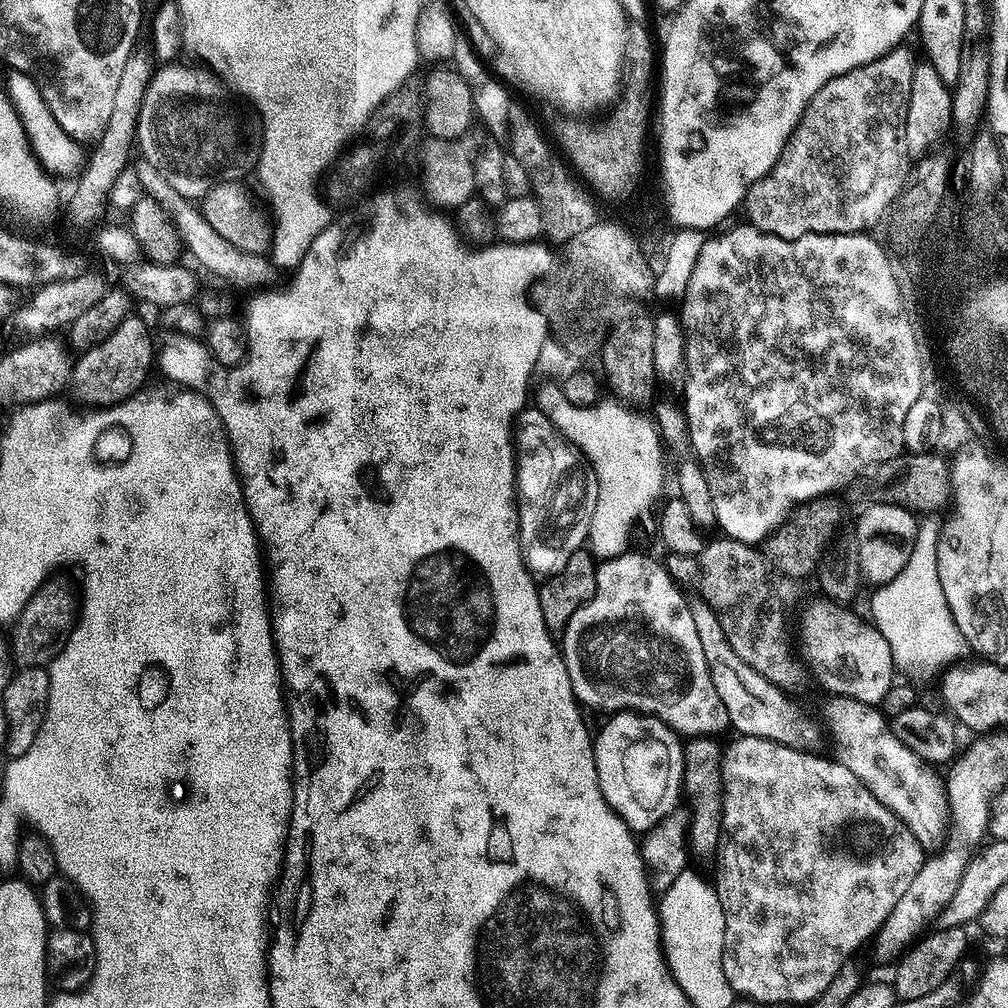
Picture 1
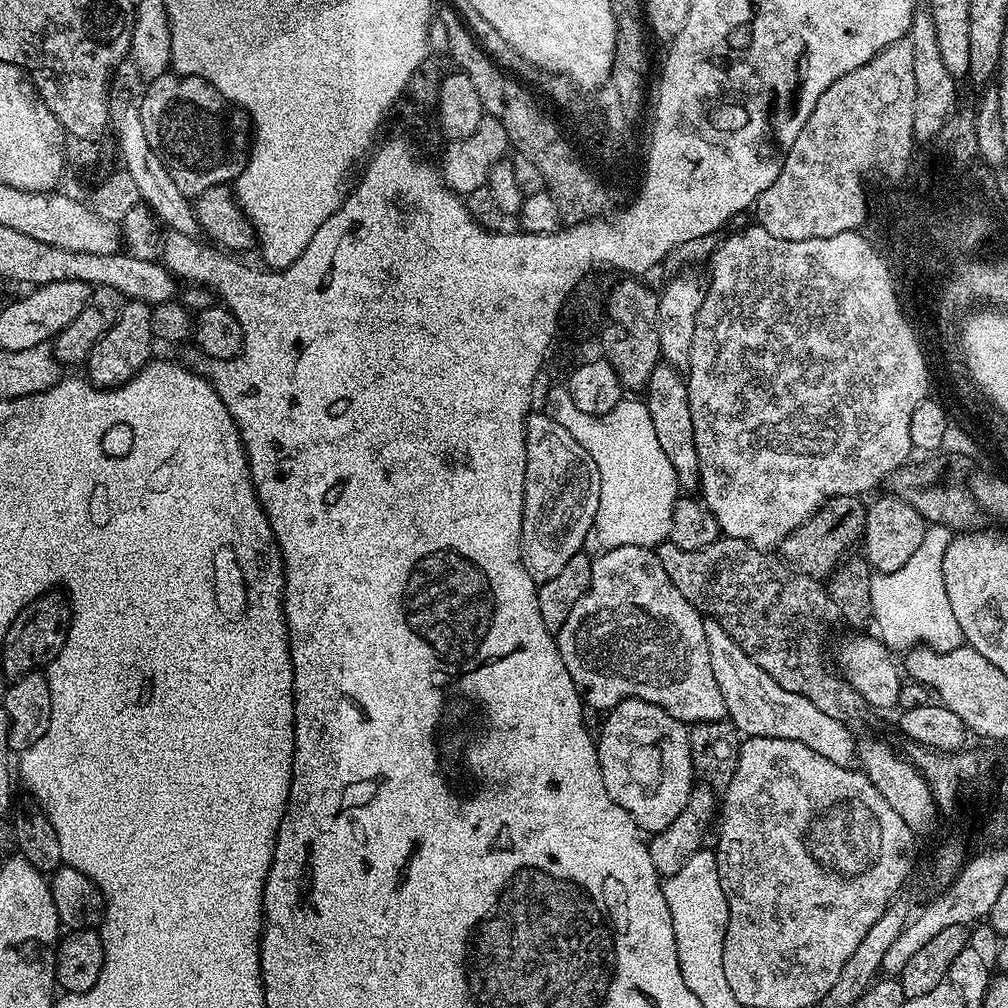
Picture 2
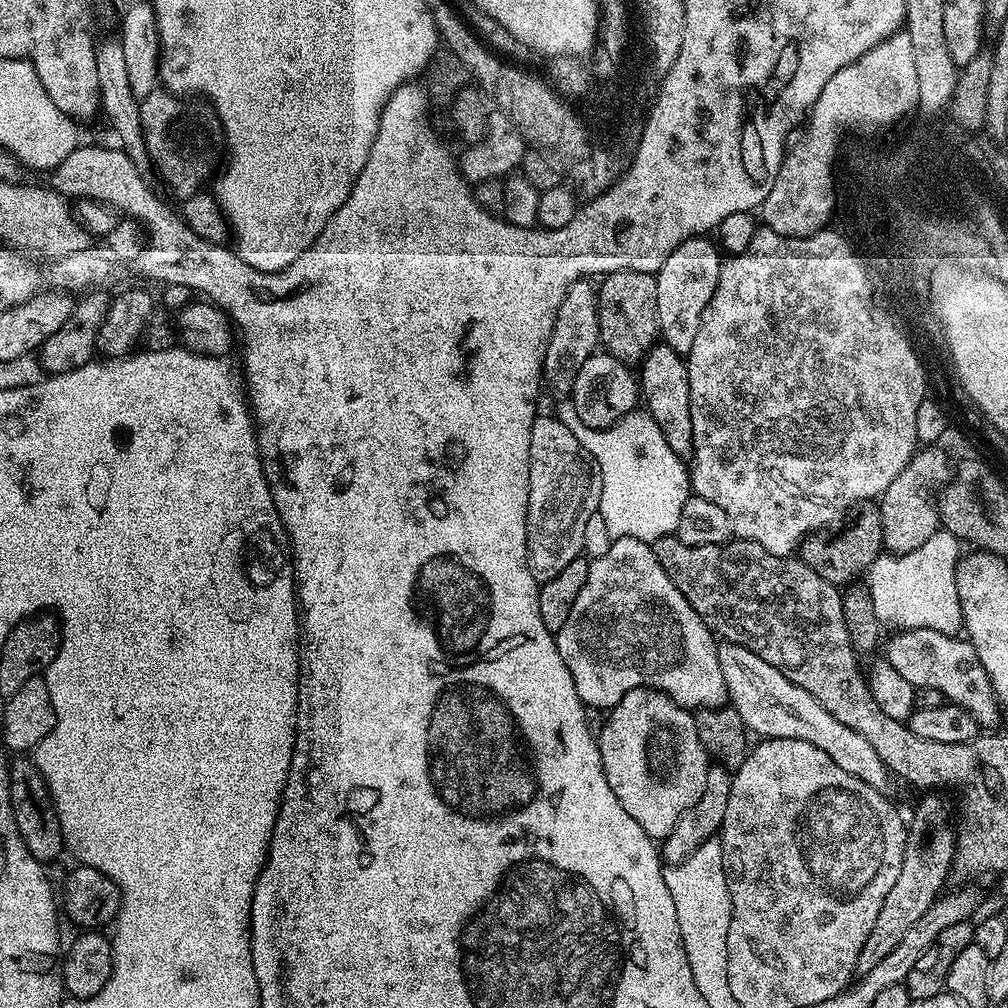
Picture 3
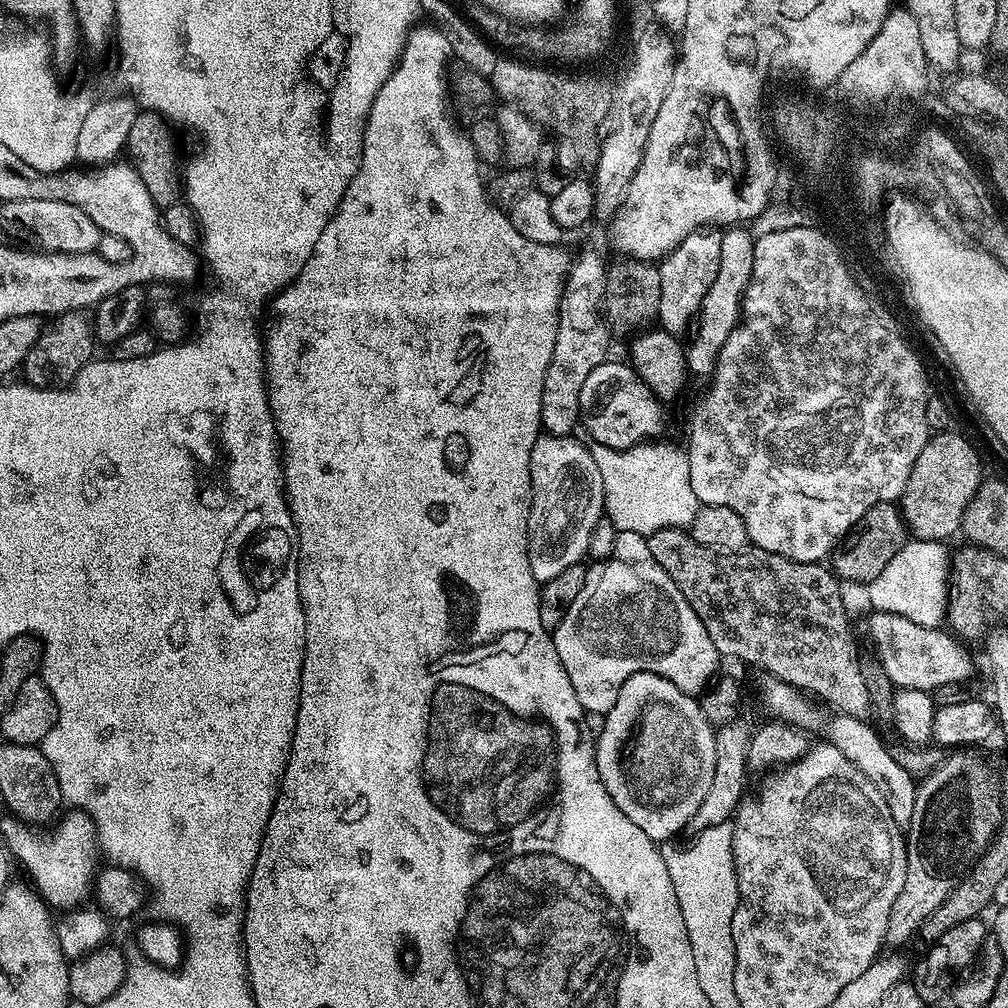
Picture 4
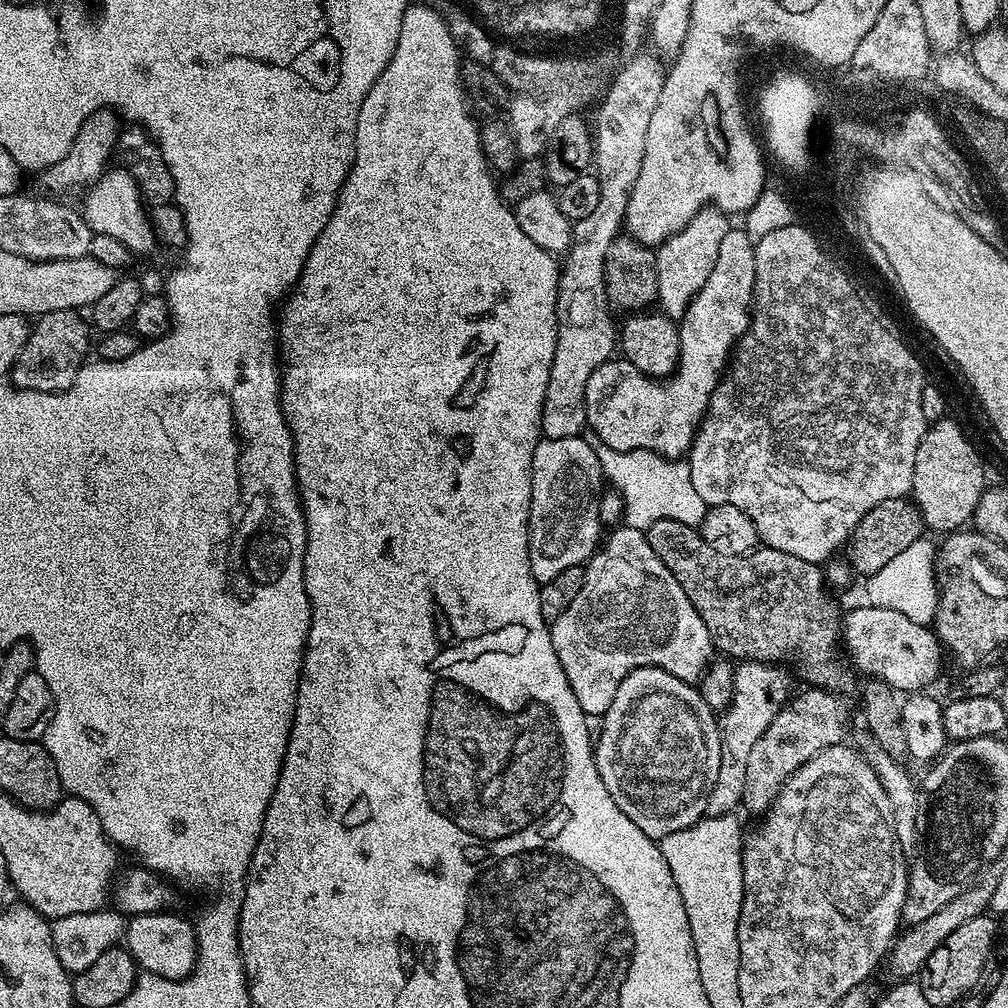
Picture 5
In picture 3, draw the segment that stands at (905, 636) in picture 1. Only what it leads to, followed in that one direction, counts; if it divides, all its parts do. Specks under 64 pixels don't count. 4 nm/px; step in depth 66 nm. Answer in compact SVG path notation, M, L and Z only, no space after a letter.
M943 530L922 542L918 550L881 554L866 573L866 587L881 625L889 624L892 630L925 628L957 635L964 623L956 585L956 565L961 555L961 540Z

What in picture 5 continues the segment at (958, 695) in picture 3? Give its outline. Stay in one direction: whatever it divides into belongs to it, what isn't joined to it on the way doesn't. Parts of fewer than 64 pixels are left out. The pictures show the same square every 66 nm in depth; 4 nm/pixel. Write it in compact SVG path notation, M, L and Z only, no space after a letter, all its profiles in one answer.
M863 607L854 609L849 616L847 613L842 620L842 648L848 651L851 667L861 677L885 680L900 694L916 694L923 684L934 683L946 652L933 629L927 624L910 622L898 610Z

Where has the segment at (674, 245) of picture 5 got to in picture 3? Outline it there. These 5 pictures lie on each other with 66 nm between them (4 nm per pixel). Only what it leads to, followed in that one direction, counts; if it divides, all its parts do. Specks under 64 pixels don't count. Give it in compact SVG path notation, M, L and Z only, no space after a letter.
M693 236L690 240L683 240L666 258L666 262L654 273L658 282L658 322L660 323L660 340L668 344L679 356L688 357L694 346L694 338L698 338L698 326L702 326L702 314L716 293L720 281L722 267L722 252L704 236Z

